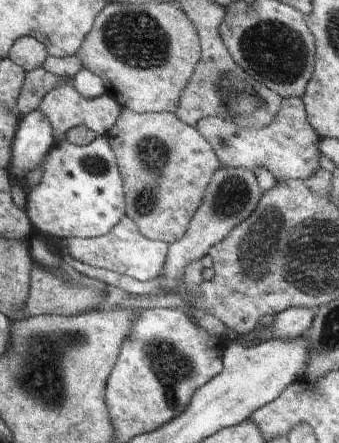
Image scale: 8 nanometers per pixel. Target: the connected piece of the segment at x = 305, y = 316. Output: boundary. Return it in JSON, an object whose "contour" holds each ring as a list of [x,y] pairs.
{"contour":[[[288,308],[275,314],[275,320],[270,328],[263,330],[261,341],[269,339],[294,339],[306,333],[314,321],[315,311],[305,308]]]}

